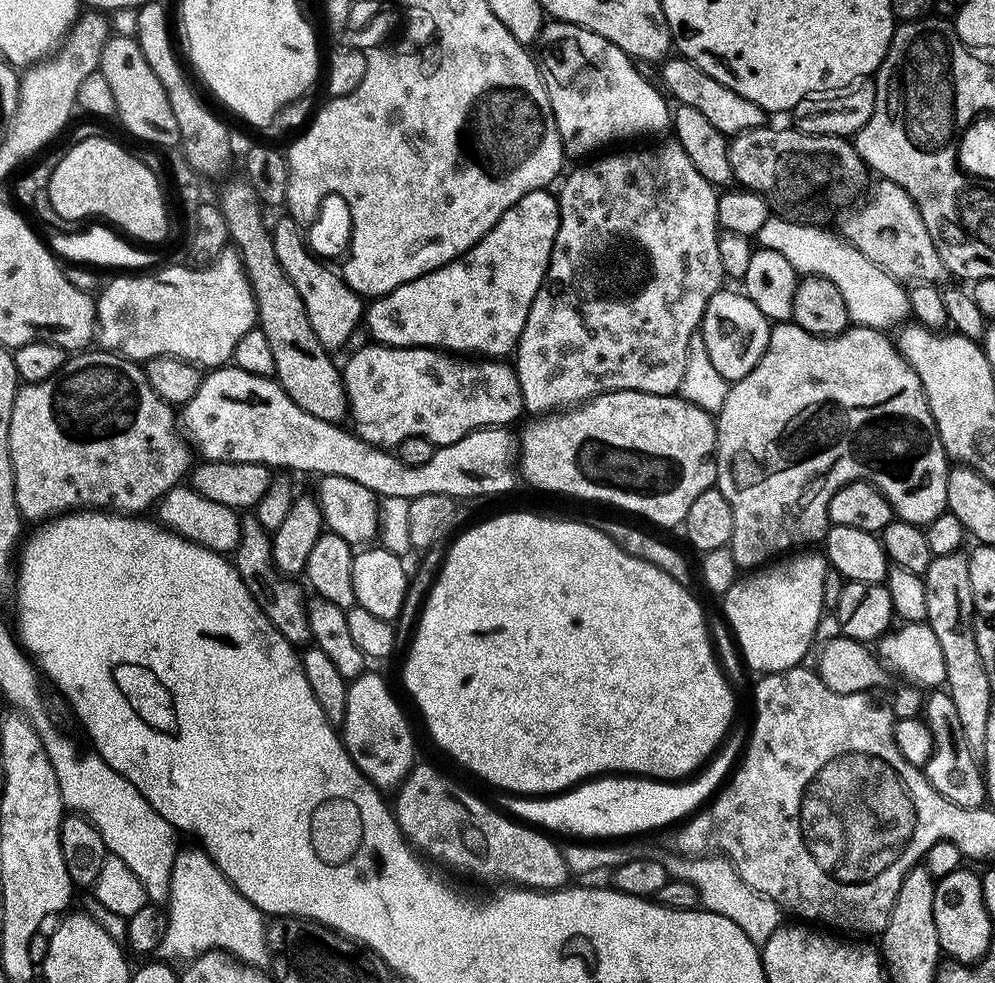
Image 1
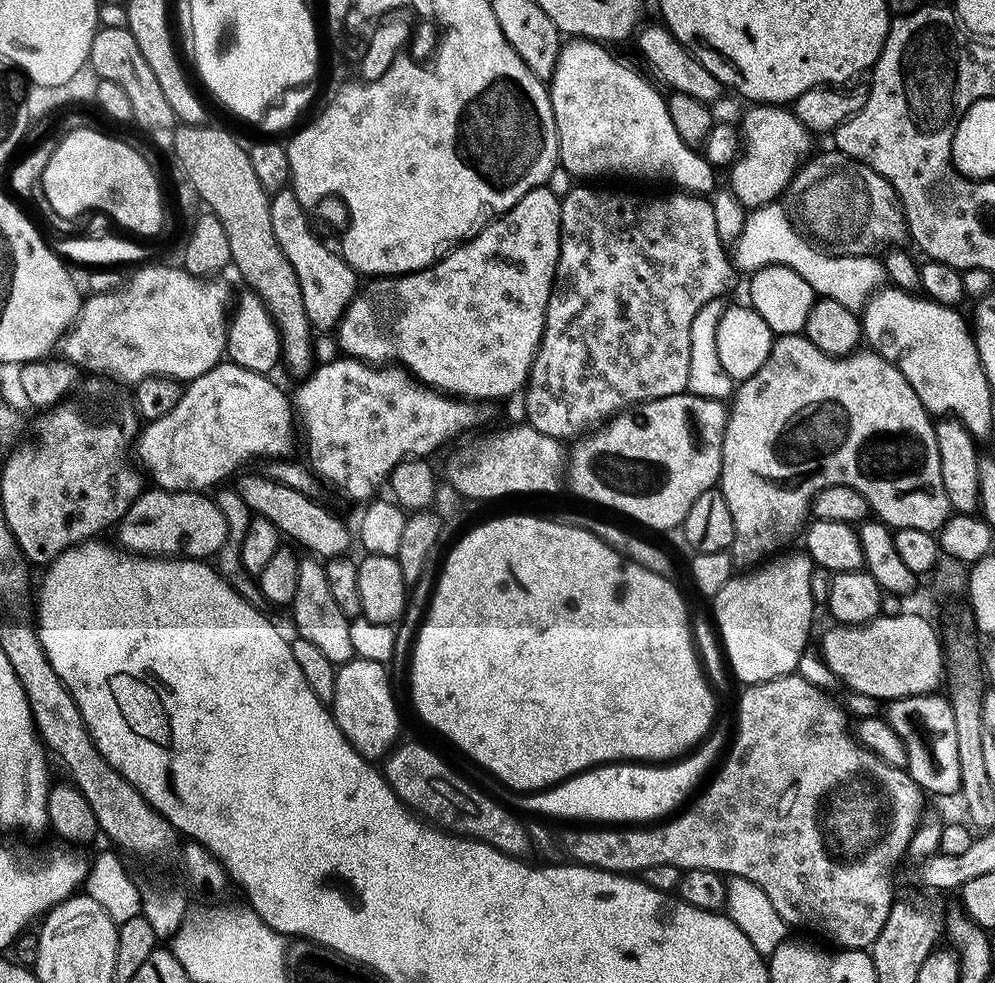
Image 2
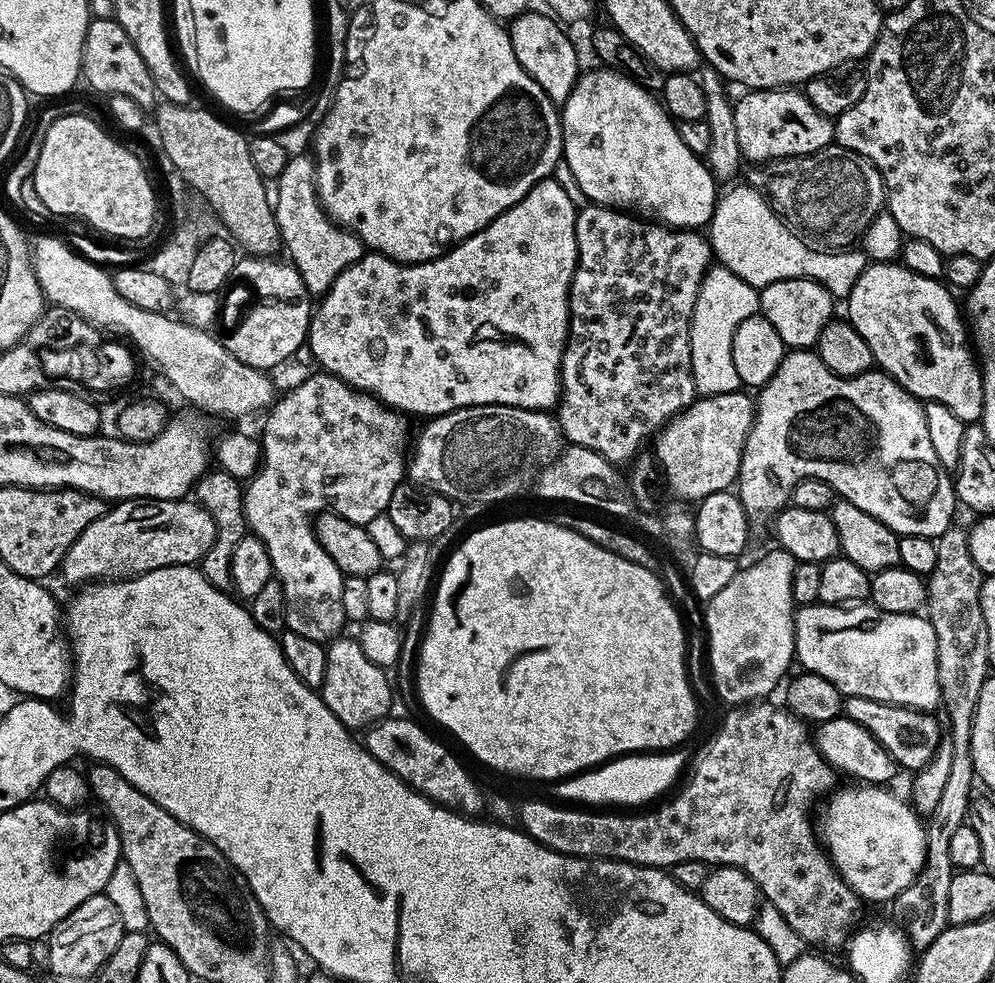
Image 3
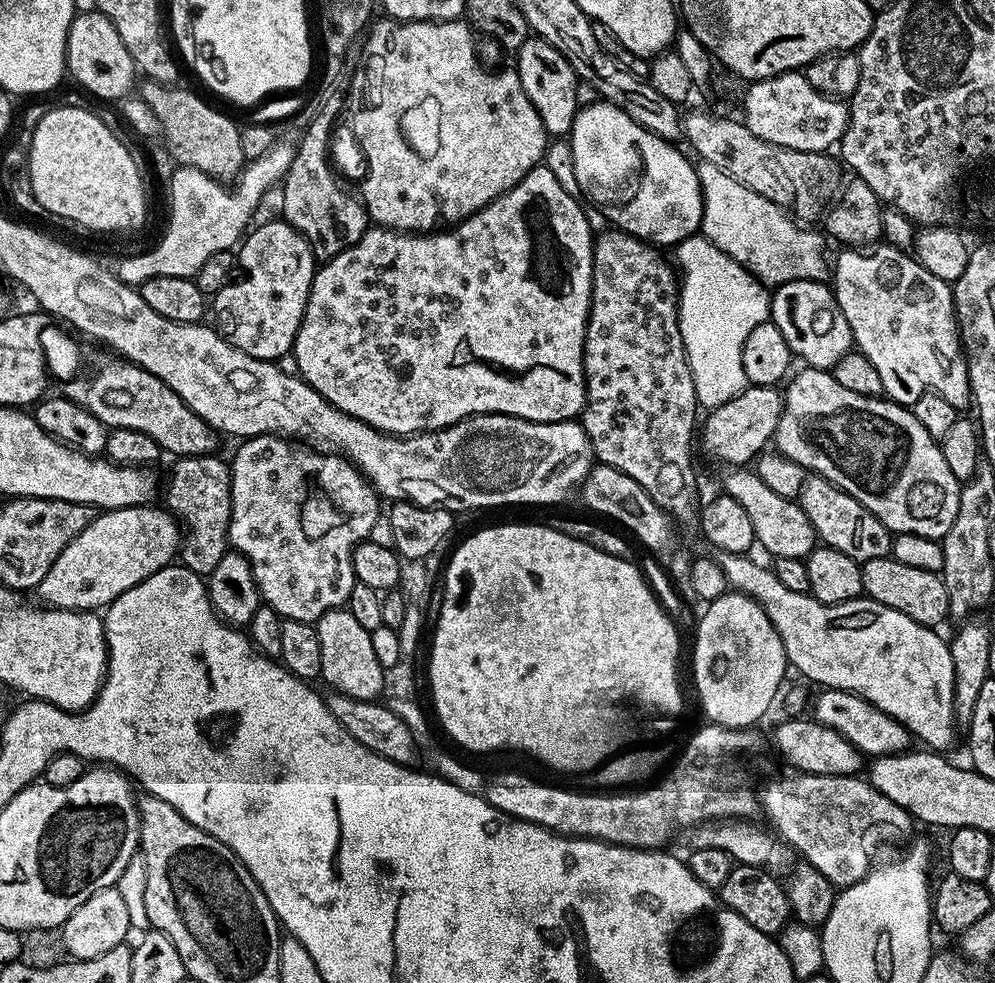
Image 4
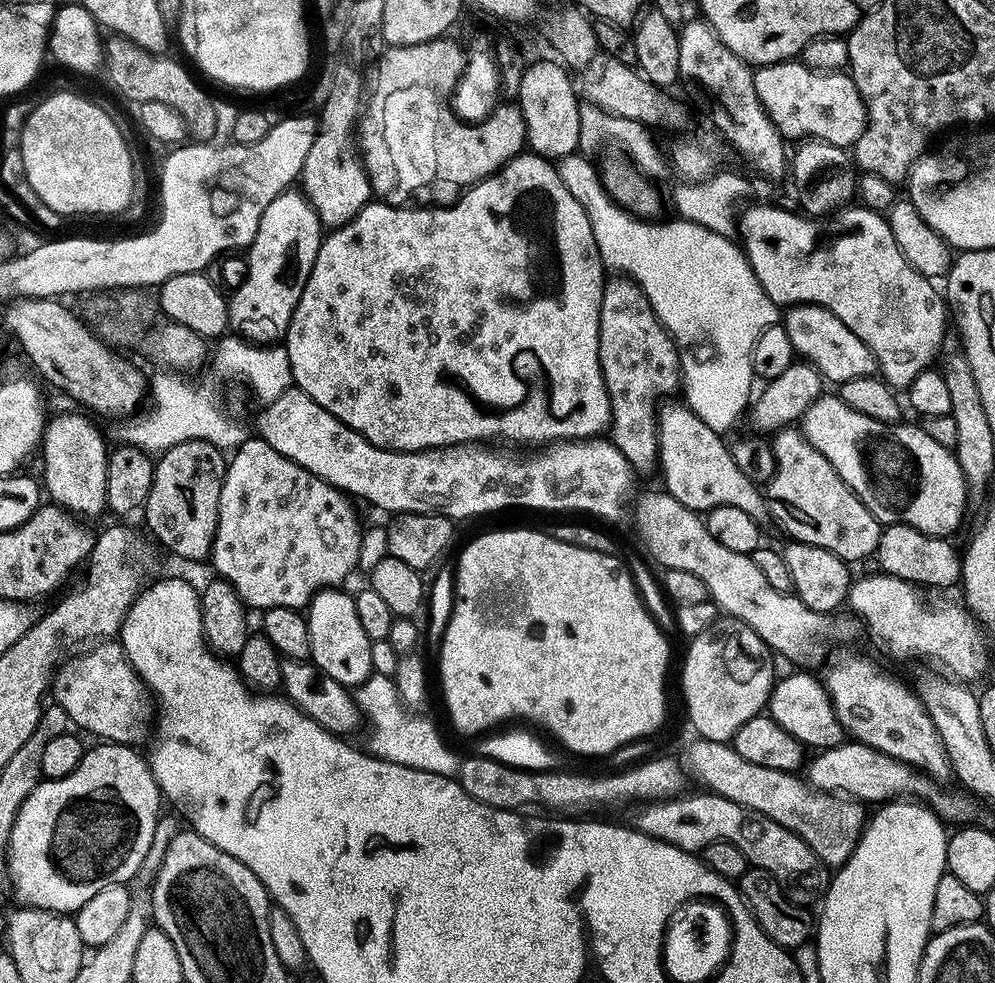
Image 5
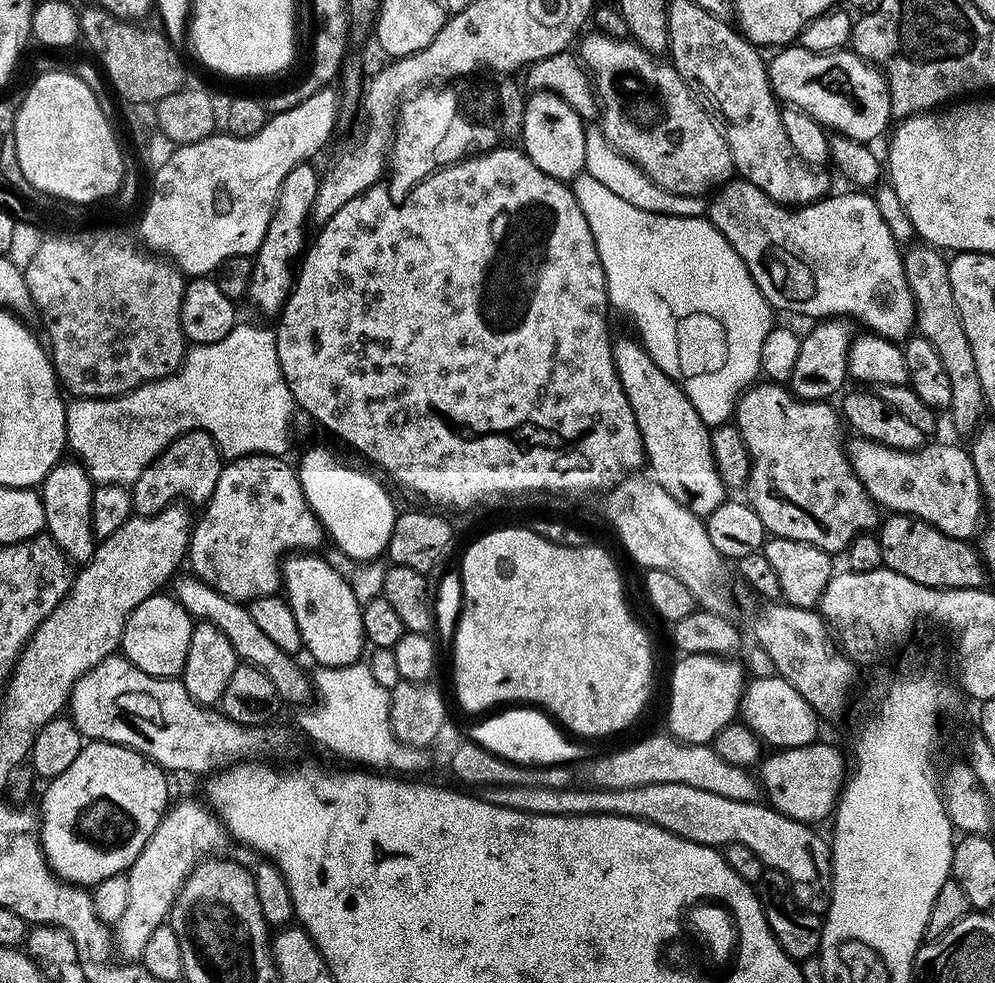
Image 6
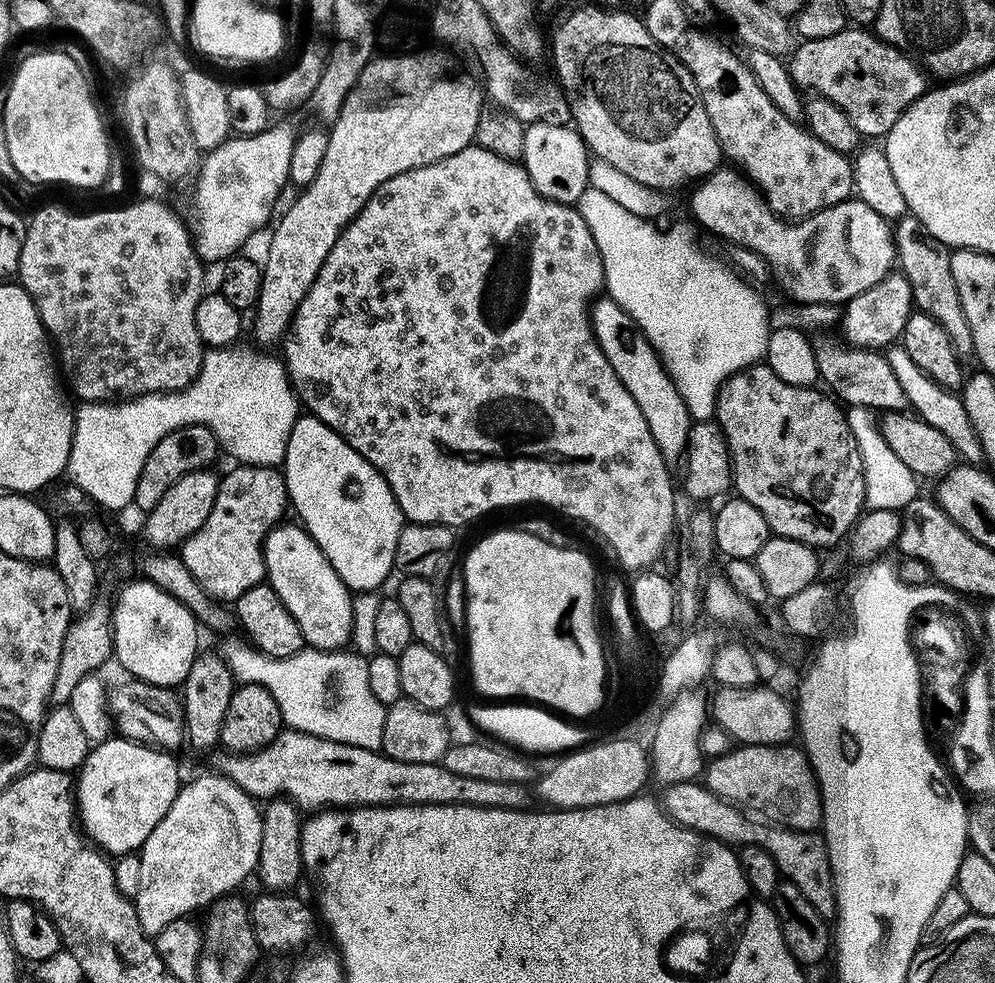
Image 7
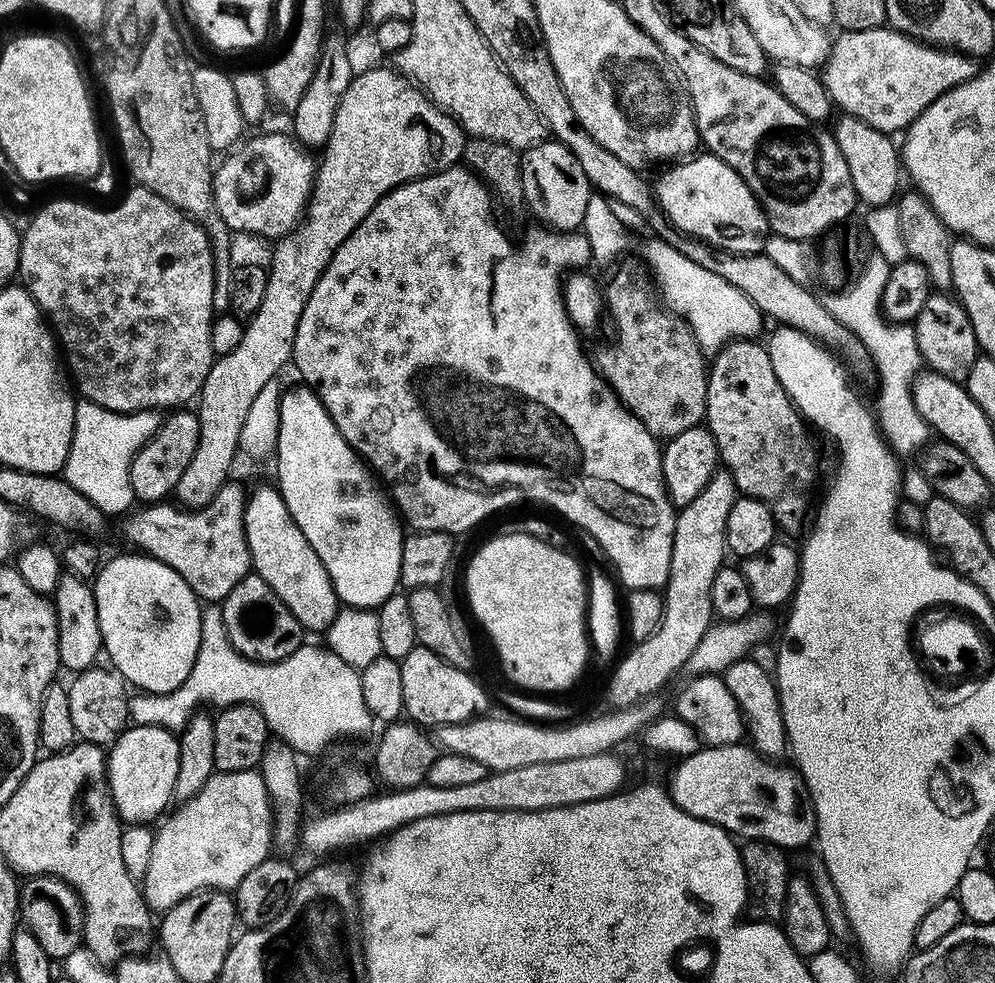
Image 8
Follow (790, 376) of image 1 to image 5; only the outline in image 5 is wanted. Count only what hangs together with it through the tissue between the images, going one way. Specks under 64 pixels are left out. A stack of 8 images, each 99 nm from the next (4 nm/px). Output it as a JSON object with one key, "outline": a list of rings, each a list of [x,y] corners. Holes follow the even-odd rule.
{"outline":[[[825,394],[805,410],[802,431],[810,446],[814,446],[814,450],[818,450],[822,458],[834,466],[834,470],[838,470],[842,482],[846,482],[846,486],[858,494],[858,498],[881,525],[909,524],[931,536],[951,537],[951,532],[964,520],[964,507],[970,504],[968,484],[956,461],[955,451],[938,446],[938,442],[934,442],[934,438],[930,438],[923,427],[915,428],[912,424],[904,423],[875,420],[846,406],[839,395]]]}

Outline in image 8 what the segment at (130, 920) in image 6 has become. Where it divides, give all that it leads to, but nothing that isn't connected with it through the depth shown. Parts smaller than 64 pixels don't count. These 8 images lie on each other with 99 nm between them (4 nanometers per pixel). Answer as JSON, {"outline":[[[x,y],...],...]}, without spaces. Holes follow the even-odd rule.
{"outline":[[[244,769],[241,772],[217,771],[164,825],[154,832],[154,850],[150,850],[150,870],[146,870],[142,881],[144,901],[153,913],[168,912],[195,892],[205,890],[234,890],[258,866],[258,862],[269,859],[272,848],[272,802],[268,798],[266,782],[262,782],[259,771]]]}

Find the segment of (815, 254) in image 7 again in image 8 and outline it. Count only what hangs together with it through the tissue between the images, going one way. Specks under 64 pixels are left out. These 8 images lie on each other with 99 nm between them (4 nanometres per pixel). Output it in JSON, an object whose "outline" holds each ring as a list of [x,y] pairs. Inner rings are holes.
{"outline":[[[711,154],[693,155],[665,167],[660,181],[655,181],[656,203],[669,222],[687,236],[704,240],[727,252],[739,252],[741,256],[760,254],[764,251],[764,239],[769,231],[768,219],[760,203],[754,198],[750,186],[726,162]]]}

